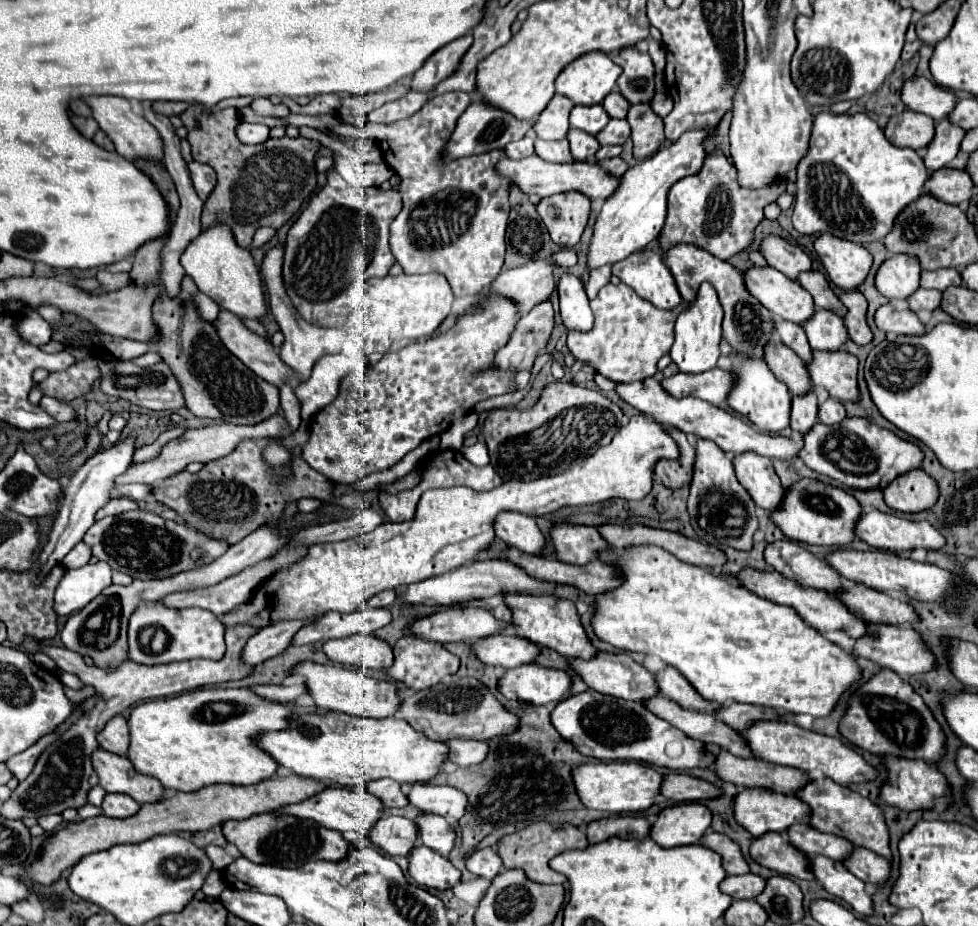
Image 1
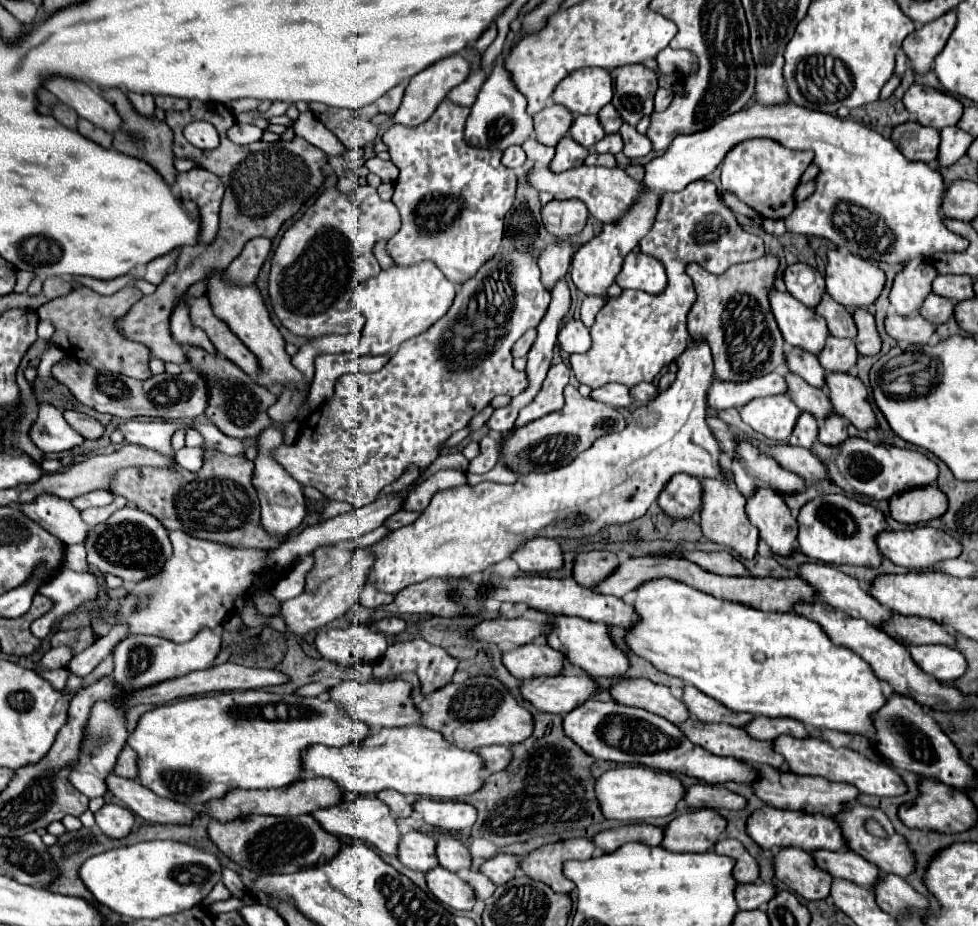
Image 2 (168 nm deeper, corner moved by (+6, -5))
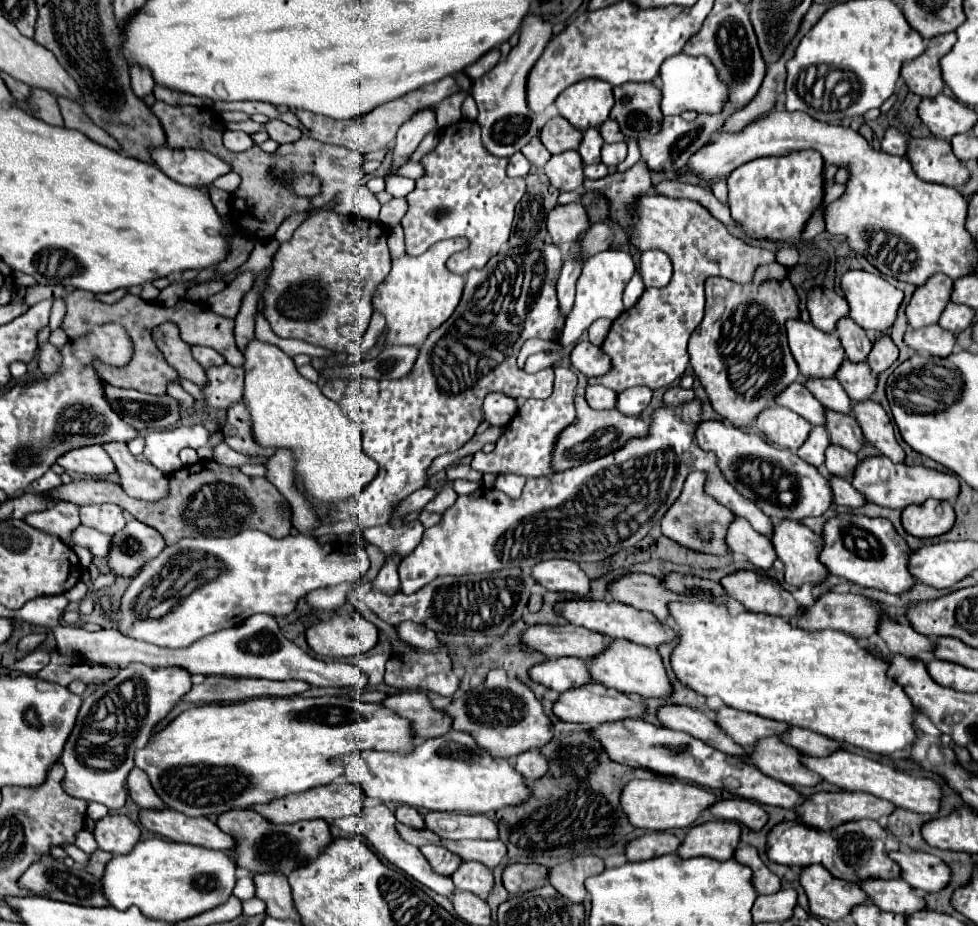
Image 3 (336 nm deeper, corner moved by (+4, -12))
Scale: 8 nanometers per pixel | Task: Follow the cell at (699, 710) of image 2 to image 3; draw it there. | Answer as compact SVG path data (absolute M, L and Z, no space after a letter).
M721 708L715 712L717 724L741 746L757 746L761 738L767 736L783 736L789 730L787 722L777 722L769 718L761 718L751 712L741 712L735 708Z

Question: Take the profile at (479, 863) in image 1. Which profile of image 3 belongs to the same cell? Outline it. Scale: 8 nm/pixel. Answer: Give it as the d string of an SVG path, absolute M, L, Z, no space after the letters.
M511 864L503 872L503 884L511 895L522 896L524 893L543 886L547 882L549 870L541 864Z

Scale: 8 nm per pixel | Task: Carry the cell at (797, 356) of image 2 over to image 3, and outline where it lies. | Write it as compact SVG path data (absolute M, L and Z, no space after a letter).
M837 378L829 380L809 380L805 386L813 392L813 396L829 410L841 412L841 414L851 414L853 412L853 402L849 400L847 392L839 384Z

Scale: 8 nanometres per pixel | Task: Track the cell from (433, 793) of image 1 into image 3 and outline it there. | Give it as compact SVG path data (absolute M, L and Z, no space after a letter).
M429 812L425 824L431 832L449 840L497 840L497 826L483 814Z

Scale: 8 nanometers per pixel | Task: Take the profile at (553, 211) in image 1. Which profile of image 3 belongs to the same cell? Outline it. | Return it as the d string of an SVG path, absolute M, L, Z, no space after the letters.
M571 202L555 206L555 210L551 210L547 216L547 230L555 244L575 242L579 234L589 230L589 220L583 204Z

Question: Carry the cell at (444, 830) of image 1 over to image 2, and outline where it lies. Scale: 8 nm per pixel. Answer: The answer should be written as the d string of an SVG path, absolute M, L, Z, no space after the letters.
M453 837L437 839L437 859L439 865L457 873L459 869L469 869L471 853Z

